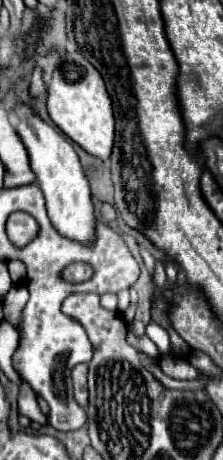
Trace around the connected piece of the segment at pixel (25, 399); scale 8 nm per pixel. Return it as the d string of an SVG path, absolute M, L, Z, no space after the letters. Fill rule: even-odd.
M26 380L20 382L20 392L18 392L18 410L20 410L24 416L28 416L30 420L36 420L40 426L46 426L46 424L48 424L48 418L40 412L38 402L36 402L36 396L34 396L34 392L32 392L32 388L28 386ZM22 406L24 406L26 412L22 412Z

